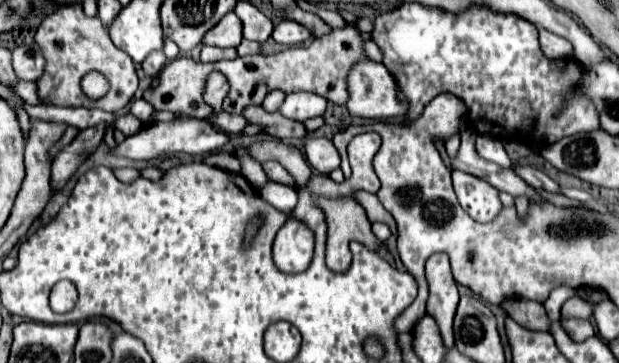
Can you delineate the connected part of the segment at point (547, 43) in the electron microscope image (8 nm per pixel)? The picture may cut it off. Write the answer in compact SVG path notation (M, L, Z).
M540 29L540 47L548 59L564 59L572 53L570 41L566 41L546 29Z

